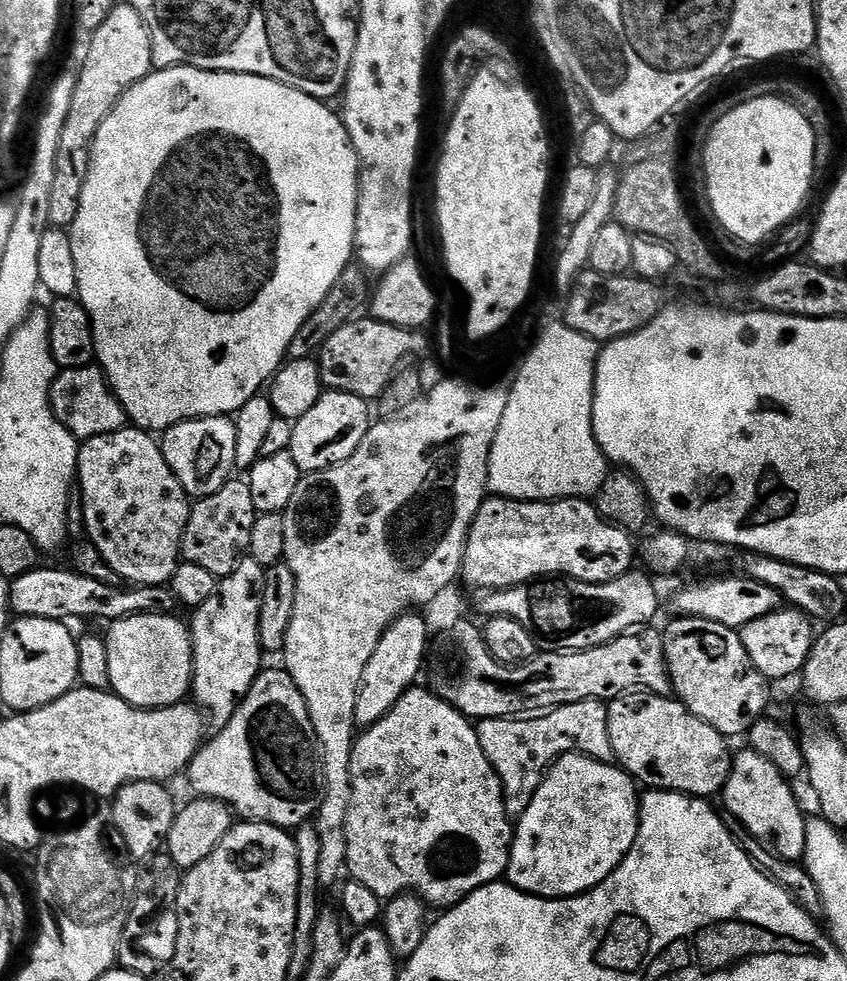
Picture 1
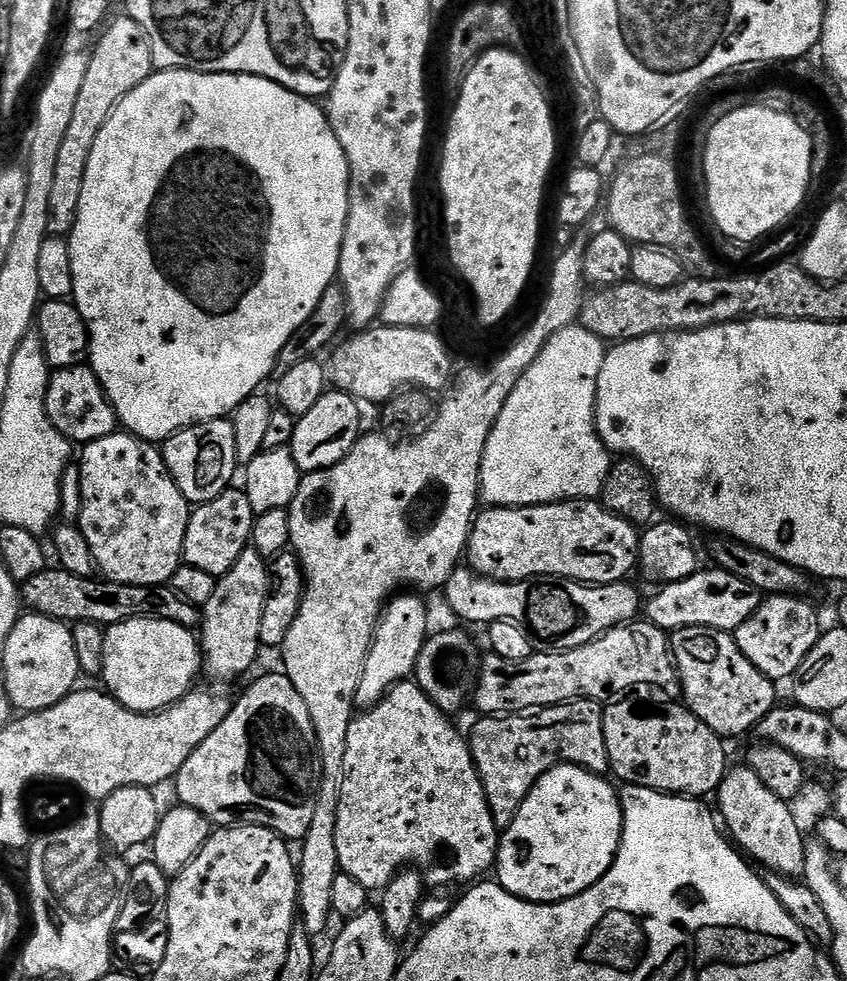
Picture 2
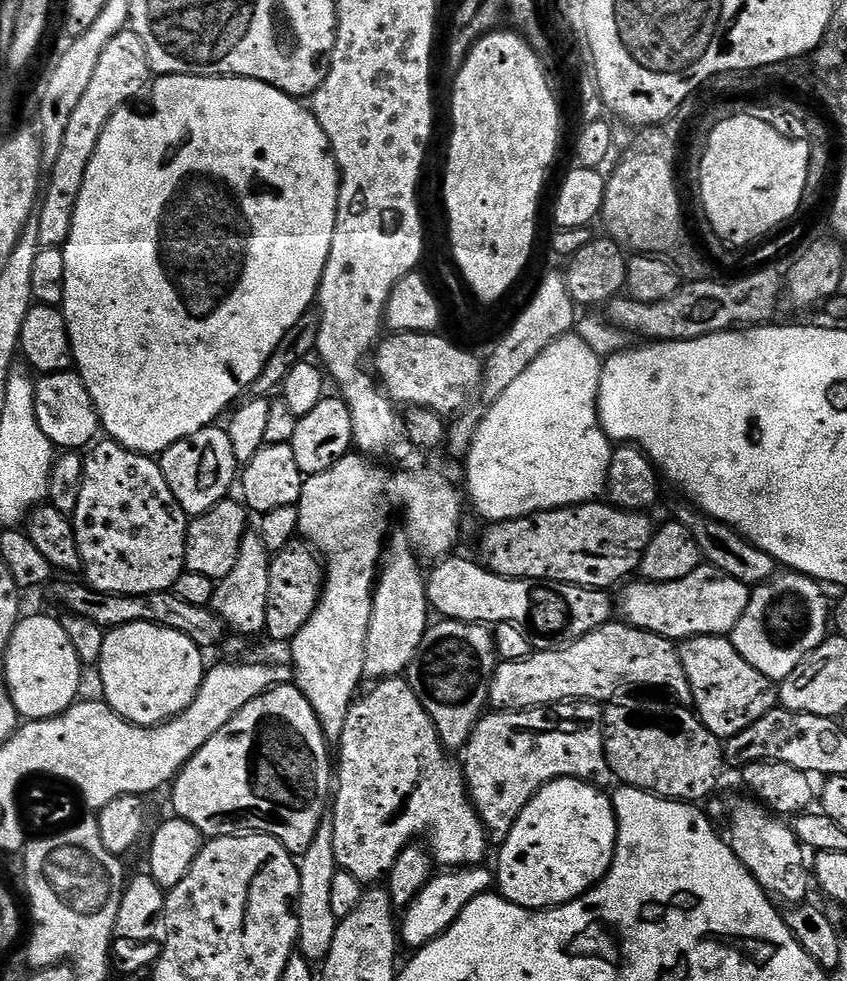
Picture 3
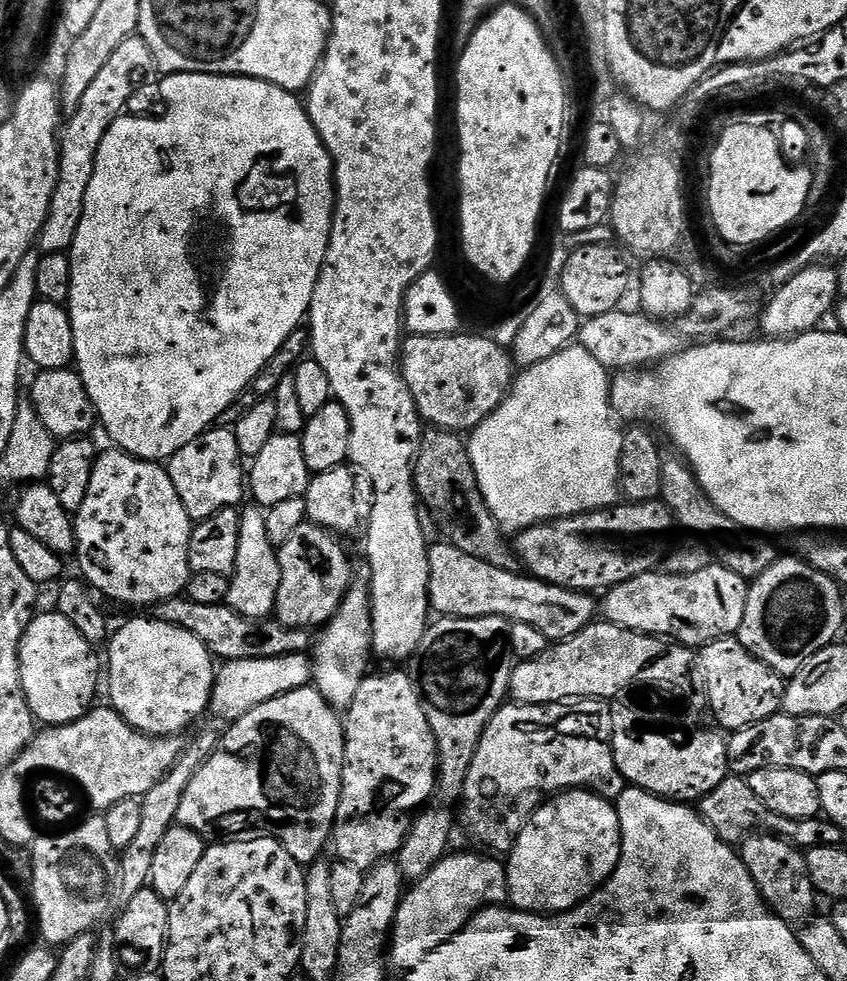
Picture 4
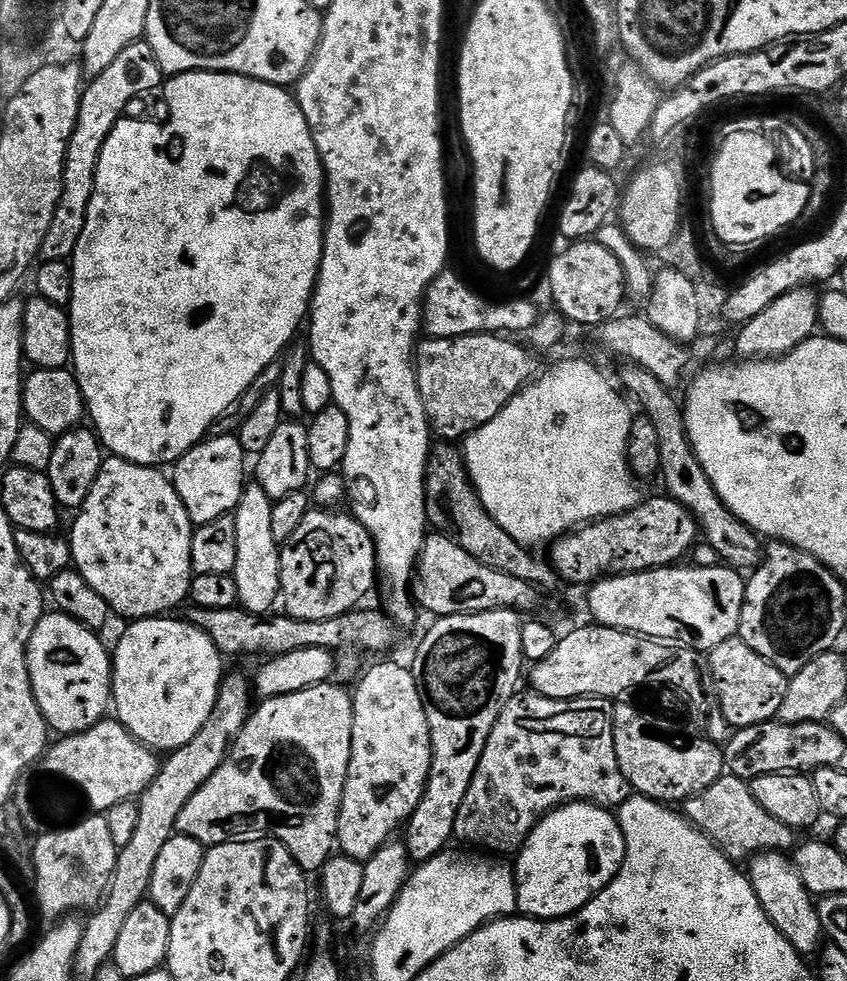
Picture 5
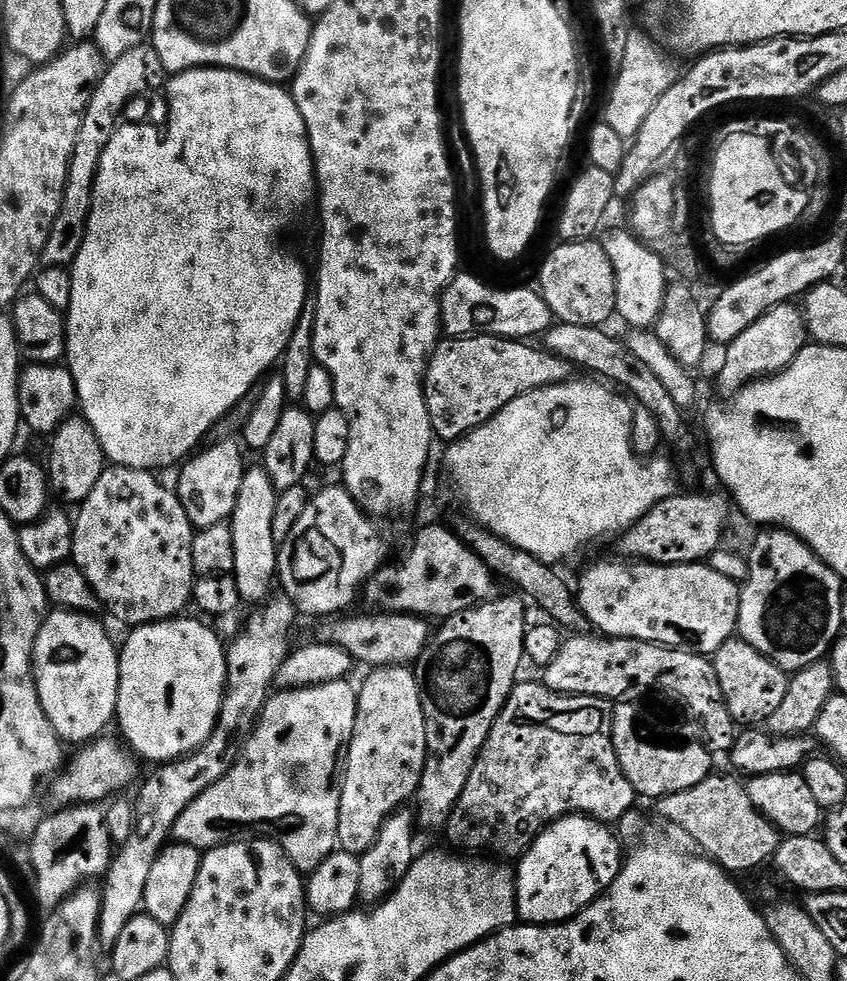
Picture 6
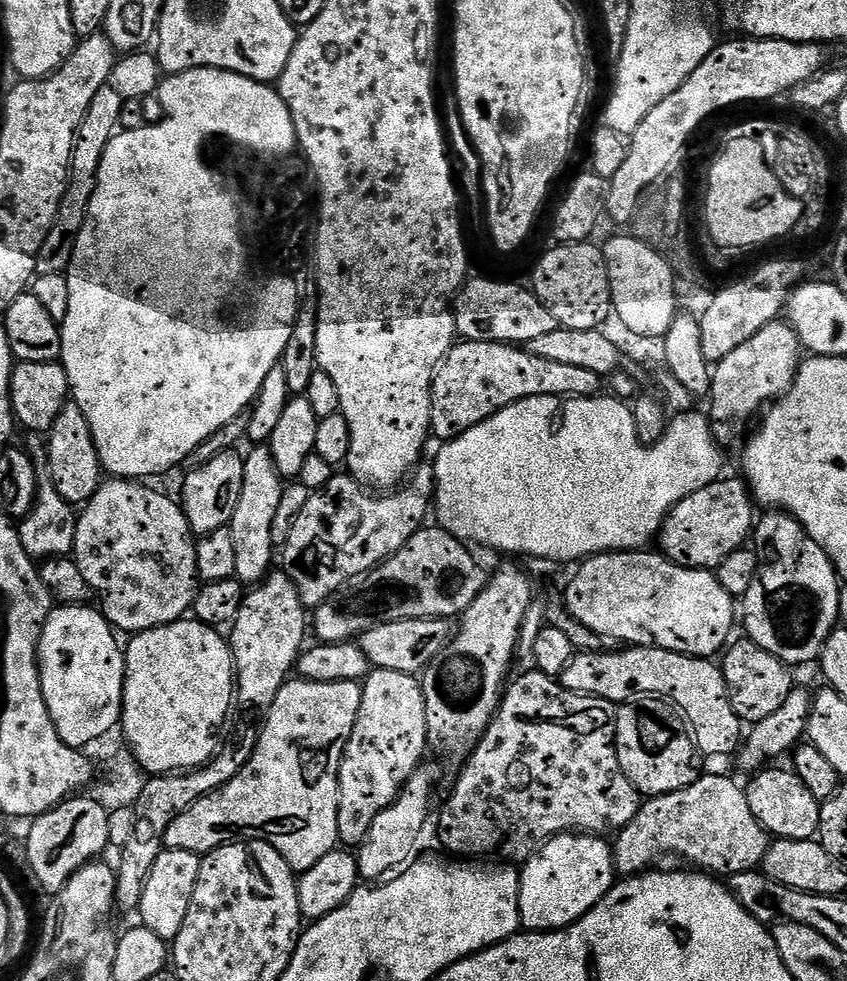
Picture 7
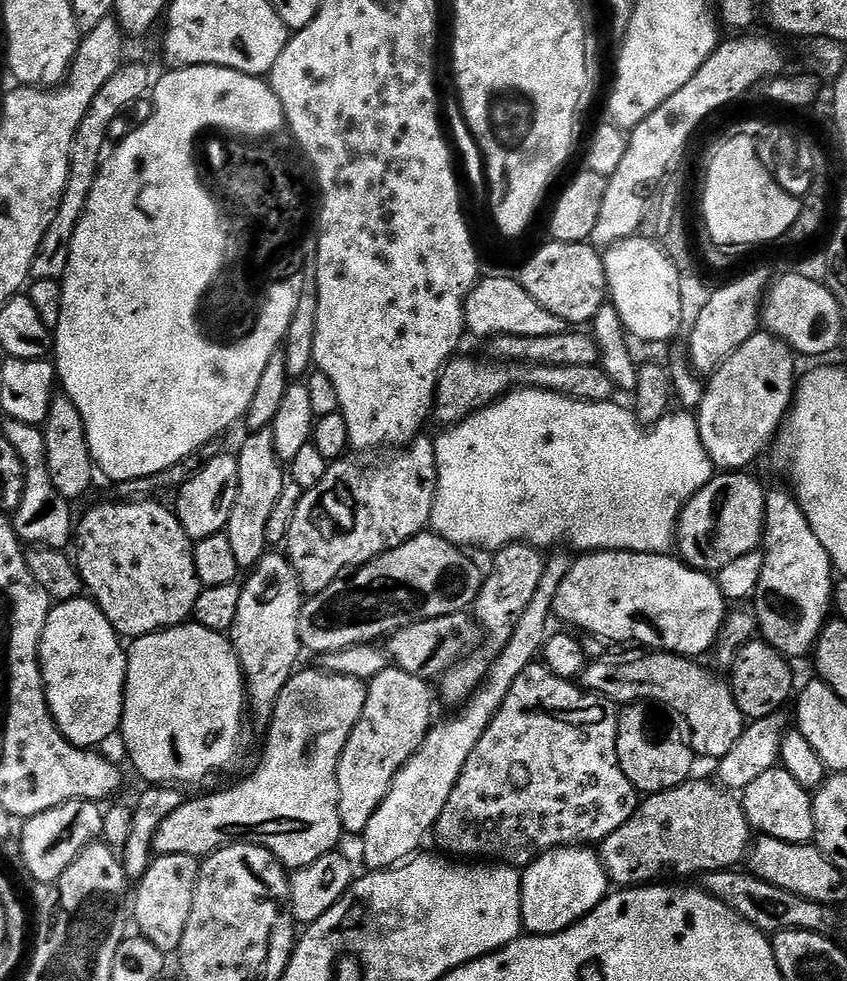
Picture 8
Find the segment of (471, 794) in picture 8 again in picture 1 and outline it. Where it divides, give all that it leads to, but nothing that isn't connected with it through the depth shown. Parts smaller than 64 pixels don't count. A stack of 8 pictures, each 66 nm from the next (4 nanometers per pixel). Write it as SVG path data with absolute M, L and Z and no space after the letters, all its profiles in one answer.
M602 700L563 704L560 708L550 708L543 714L532 714L527 718L503 716L481 720L475 725L475 730L482 754L486 754L490 766L500 779L504 809L512 818L519 817L526 810L545 772L561 756L575 754L605 762L613 759L608 733L608 704Z

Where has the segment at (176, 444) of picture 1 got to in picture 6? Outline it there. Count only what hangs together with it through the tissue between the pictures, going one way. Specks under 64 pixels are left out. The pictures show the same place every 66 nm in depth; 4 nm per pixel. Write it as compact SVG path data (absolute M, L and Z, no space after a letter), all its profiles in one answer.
M236 440L208 444L205 449L205 452L197 451L179 469L180 481L174 484L174 491L180 497L193 529L196 530L223 524L231 517L234 506L238 502L238 490L242 490L242 478L246 471L243 456L245 453Z

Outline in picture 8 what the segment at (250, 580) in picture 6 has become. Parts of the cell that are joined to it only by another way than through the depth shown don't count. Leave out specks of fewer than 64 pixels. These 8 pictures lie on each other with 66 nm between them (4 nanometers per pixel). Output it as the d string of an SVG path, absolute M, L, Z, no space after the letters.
M271 430L253 432L245 435L244 445L236 456L238 462L238 498L230 514L226 529L234 555L238 557L238 566L242 570L251 570L269 551L266 542L266 522L278 506L278 498L286 483L286 468L276 453L276 439Z

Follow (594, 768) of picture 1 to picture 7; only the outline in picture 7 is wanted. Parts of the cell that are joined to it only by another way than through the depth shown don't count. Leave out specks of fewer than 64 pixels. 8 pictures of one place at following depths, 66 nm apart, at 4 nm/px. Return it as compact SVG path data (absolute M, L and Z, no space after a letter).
M574 832L553 836L523 865L520 874L521 925L528 930L566 928L582 919L610 891L613 883L612 846L607 839Z

